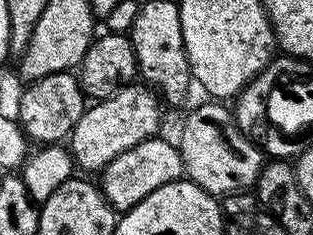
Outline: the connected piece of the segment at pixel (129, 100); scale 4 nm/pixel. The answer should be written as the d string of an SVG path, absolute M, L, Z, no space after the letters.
M126 85L106 99L96 100L92 105L86 106L67 140L67 150L78 168L100 172L108 163L115 161L119 153L158 134L162 104L148 86L137 86Z

